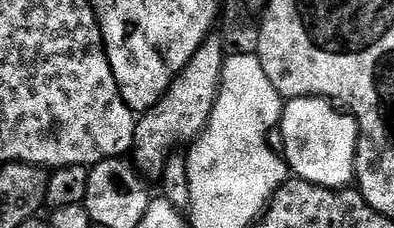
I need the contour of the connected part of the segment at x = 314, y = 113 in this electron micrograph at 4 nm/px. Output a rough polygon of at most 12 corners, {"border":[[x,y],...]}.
{"border":[[327,97],[289,99],[278,124],[295,178],[348,189],[355,115]]}

